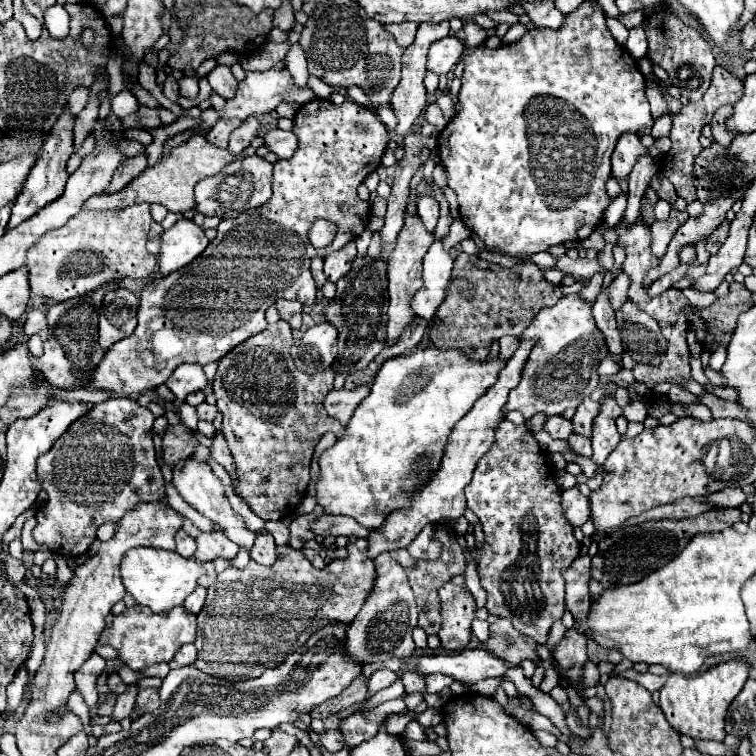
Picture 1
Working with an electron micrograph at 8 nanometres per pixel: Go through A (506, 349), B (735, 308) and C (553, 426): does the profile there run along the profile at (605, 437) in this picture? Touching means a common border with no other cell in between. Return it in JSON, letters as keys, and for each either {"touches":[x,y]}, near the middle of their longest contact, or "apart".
{"A":"apart","B":"apart","C":"apart"}

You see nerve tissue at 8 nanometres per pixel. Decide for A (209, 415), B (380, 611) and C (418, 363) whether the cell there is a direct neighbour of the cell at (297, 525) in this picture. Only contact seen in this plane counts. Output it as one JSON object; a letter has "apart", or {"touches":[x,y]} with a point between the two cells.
{"A":"apart","B":"apart","C":{"touches":[322,507]}}

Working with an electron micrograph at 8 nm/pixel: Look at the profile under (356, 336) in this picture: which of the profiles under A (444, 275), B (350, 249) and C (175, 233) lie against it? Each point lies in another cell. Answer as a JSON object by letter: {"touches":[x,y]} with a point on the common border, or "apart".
{"A":"apart","B":{"touches":[347,271]},"C":"apart"}

